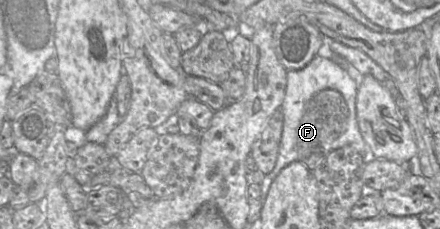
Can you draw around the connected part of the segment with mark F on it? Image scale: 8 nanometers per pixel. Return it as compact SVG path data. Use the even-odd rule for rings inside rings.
M316 55L305 67L287 71L285 97L281 105L284 115L283 131L274 169L265 175L261 186L262 203L279 172L299 160L313 171L331 150L345 145L354 147L363 157L365 141L356 118L358 85L341 66L329 58Z

